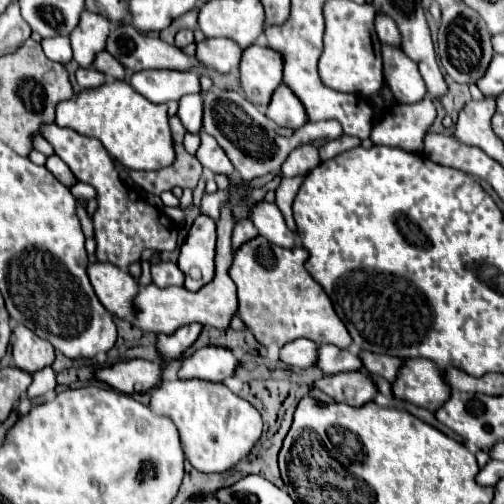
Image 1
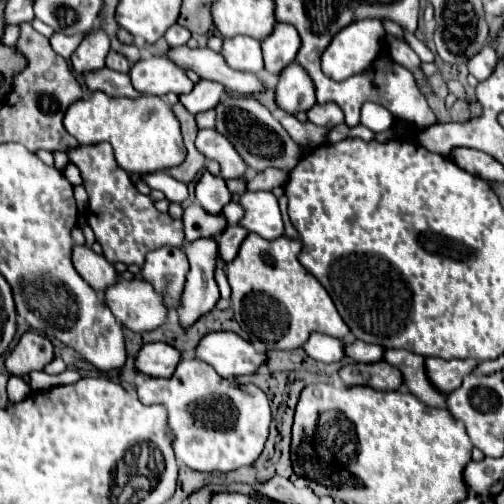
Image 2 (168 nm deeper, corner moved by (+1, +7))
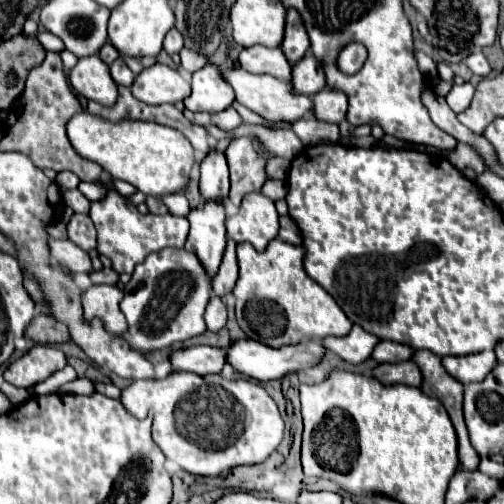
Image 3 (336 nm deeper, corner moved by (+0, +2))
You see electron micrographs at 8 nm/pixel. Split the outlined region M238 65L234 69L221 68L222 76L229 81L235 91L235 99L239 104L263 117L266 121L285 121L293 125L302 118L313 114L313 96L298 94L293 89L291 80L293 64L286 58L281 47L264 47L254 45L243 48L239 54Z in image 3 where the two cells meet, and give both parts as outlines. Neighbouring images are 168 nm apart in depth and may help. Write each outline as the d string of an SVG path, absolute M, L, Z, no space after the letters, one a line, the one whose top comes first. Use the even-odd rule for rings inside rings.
M254 45L243 48L239 54L238 65L245 71L254 74L268 74L280 80L291 82L293 76L293 64L286 58L281 47L264 47Z
M237 65L234 69L221 68L222 76L229 81L235 91L235 99L239 104L250 109L254 113L263 117L266 121L285 121L293 125L302 118L313 114L313 96L309 94L298 94L293 89L291 82L280 80L268 74L254 74L245 71L242 66Z

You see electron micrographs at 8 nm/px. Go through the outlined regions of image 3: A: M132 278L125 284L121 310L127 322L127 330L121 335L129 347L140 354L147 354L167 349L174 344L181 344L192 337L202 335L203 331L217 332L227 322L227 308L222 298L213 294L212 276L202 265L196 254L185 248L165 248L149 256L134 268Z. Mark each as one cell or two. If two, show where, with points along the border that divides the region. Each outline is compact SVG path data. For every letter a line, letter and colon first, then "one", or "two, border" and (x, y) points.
A: two, border (213, 294), (209, 298), (202, 315), (207, 330)

